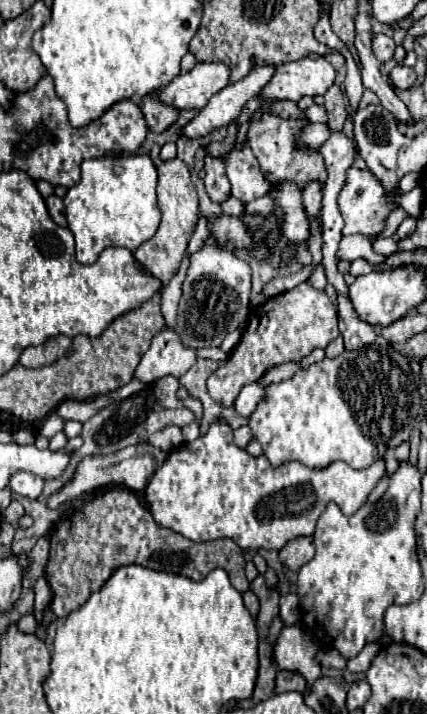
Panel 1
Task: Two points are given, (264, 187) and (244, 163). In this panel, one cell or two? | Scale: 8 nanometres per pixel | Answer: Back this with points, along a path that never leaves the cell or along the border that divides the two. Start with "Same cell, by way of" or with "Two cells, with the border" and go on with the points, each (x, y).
Same cell, by way of (255, 185)

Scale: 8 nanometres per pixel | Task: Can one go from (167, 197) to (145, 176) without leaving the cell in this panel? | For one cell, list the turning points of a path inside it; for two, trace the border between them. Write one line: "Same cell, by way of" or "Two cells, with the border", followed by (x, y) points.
Two cells, with the border (133, 252), (141, 244), (153, 238), (161, 223), (161, 211), (159, 210), (156, 197), (156, 187), (158, 184), (156, 165)

